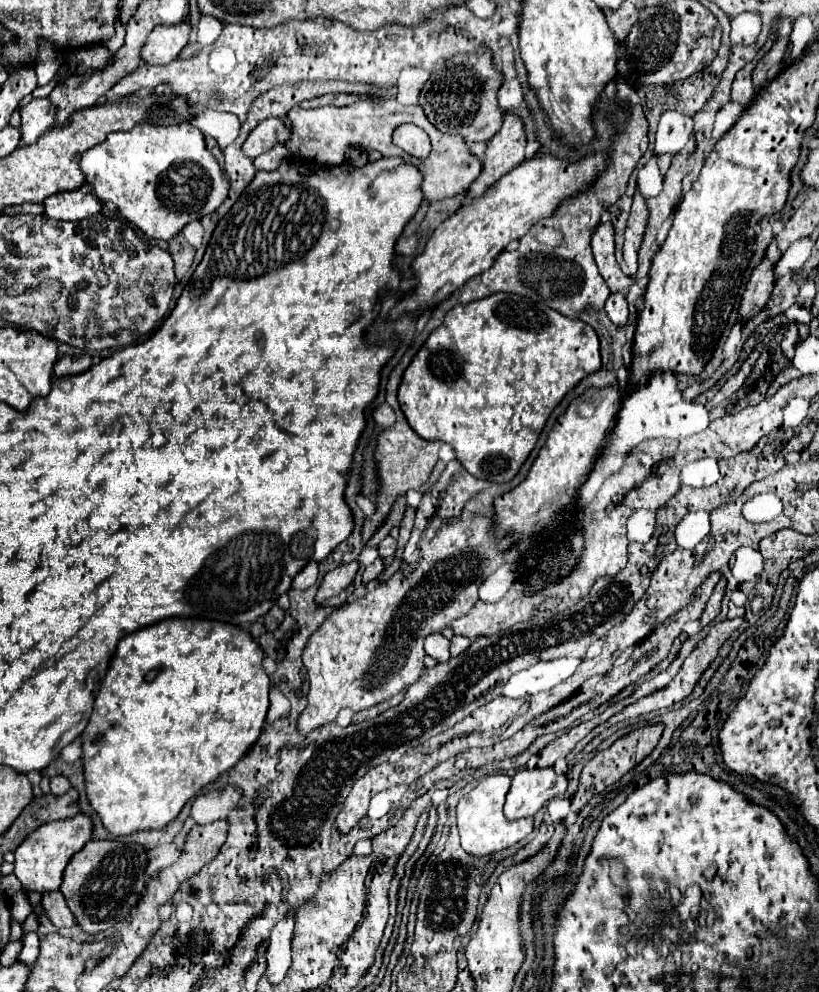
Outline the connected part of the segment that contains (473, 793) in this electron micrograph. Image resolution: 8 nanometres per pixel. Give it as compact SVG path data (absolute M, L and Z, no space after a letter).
M492 774L484 778L474 790L470 790L456 806L458 816L458 830L460 830L460 844L472 856L488 856L500 850L506 850L526 838L534 828L534 818L526 816L520 820L510 820L504 816L502 806L506 800L506 792L510 790L512 778L508 774Z

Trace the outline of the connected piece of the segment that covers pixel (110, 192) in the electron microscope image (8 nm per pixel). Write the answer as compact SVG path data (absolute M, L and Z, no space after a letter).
M138 124L128 132L112 132L102 144L86 150L80 160L86 182L94 188L102 202L112 202L130 224L140 228L148 238L172 240L188 222L212 214L228 196L230 180L224 176L216 158L208 152L204 136L190 124L176 126L150 126Z

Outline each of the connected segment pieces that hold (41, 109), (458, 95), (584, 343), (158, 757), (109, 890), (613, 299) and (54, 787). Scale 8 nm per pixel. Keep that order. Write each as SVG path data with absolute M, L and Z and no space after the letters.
M48 98L32 100L22 106L20 134L24 144L34 144L46 130L50 130L50 126L54 126L56 112L56 106Z
M490 50L456 54L432 70L420 92L420 106L424 108L428 120L442 132L464 136L466 142L490 140L500 130L504 118L498 104L500 86L502 72L496 68Z
M492 294L490 298L482 298L482 300L466 304L466 306L454 306L454 310L450 310L446 314L444 322L430 334L426 344L414 356L412 364L406 368L402 382L400 382L400 388L398 388L398 402L400 402L400 408L406 416L406 420L410 422L410 426L414 428L414 432L420 438L440 440L440 442L450 444L456 452L456 458L460 460L460 464L470 474L474 474L476 478L484 478L484 480L502 484L502 482L510 482L518 474L520 466L526 462L528 454L536 446L538 436L544 430L546 420L552 414L552 410L564 400L564 396L570 390L574 390L578 386L578 382L582 378L598 372L600 368L602 368L602 360L600 360L600 350L598 350L598 336L586 322L562 316L560 312L554 312L552 308L548 308L544 304L532 304L530 306L528 298L522 298L522 296L516 296L516 294Z
M166 618L162 622L156 622L152 626L146 626L142 630L136 630L134 634L122 638L118 644L118 650L110 662L110 670L106 678L102 680L100 694L96 696L94 702L94 712L90 716L90 722L86 730L82 732L80 740L84 746L84 774L86 774L86 794L92 804L92 808L98 812L102 818L102 824L112 832L114 836L126 836L138 830L160 830L168 822L172 822L182 806L196 796L208 782L216 780L222 772L232 768L244 754L246 750L258 740L266 712L270 706L268 694L270 694L270 678L262 666L264 652L262 648L254 642L254 638L240 630L238 626L232 626L228 622L218 622L218 620L202 620L202 618Z
M90 840L84 850L70 858L60 886L76 922L88 934L106 932L124 922L138 904L140 894L146 892L148 862L148 848L142 844L128 840Z
M612 292L606 300L606 314L612 320L614 326L626 326L628 324L628 304L622 294Z
M56 774L56 776L50 778L50 790L52 790L54 794L66 794L70 788L72 788L72 784L70 784L70 780L68 780L66 776Z

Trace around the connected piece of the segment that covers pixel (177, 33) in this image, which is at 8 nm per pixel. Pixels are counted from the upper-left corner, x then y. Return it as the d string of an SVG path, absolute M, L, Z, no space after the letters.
M180 22L174 26L158 26L146 46L142 48L142 60L148 64L170 64L174 62L190 38L190 24Z

